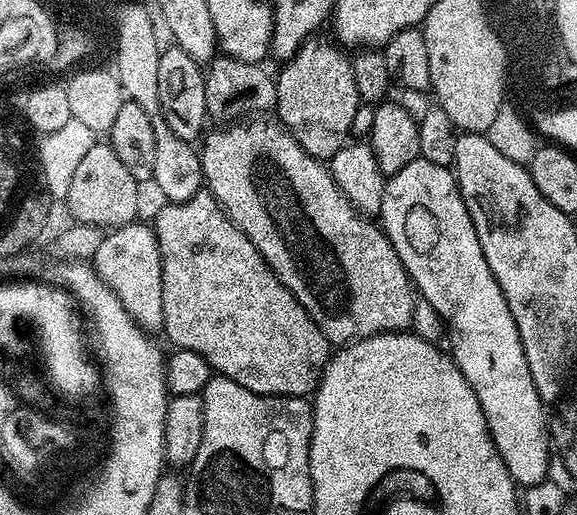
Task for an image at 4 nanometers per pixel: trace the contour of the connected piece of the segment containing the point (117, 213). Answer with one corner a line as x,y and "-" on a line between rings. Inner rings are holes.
95,142
72,177
72,186
68,186
64,207
75,216
73,219
79,224
96,226
103,230
119,228
135,223
137,216
134,215
138,212
138,188
139,180
128,174
116,150
112,150
108,142

